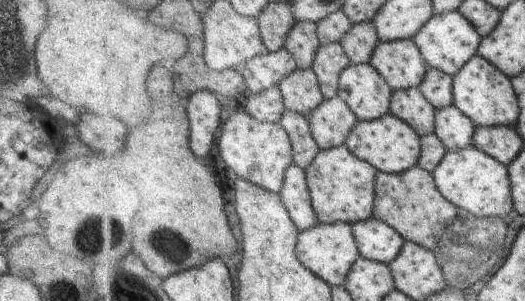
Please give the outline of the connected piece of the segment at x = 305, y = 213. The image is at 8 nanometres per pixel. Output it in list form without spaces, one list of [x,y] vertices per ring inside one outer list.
[[[296,162],[291,168],[292,170],[287,170],[282,192],[284,202],[288,202],[288,210],[292,210],[292,218],[296,218],[296,224],[301,231],[313,229],[320,220],[313,205],[307,170]]]

